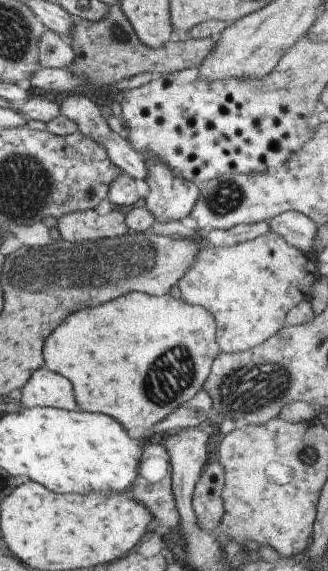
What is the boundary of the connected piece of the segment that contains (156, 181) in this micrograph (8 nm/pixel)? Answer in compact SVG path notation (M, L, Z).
M142 158L145 164L143 182L148 186L146 208L153 214L154 222L176 222L190 212L198 196L198 185L191 180L174 175L160 159Z

